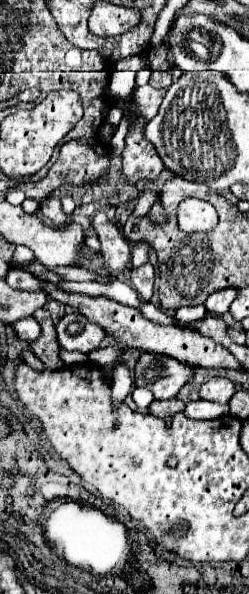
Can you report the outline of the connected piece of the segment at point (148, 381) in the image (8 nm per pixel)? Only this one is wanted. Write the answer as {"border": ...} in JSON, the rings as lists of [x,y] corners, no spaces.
{"border":[[[141,354],[133,368],[133,384],[137,388],[147,388],[157,400],[175,398],[181,386],[193,376],[193,368],[157,354]]]}

